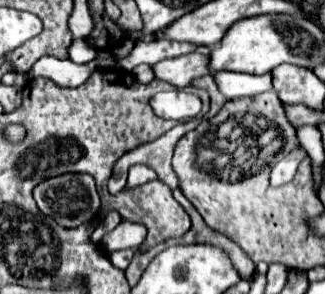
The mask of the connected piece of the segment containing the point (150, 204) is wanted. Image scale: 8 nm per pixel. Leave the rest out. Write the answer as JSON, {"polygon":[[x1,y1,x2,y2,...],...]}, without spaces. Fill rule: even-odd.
{"polygon":[[152,181,142,185,142,189,130,189,130,191,120,191,118,197,114,197,114,209,122,215,122,219,126,221,136,221,146,225,148,229,148,237,144,241,144,245,140,249,148,249,156,243,162,243,170,237,180,237,190,229,190,217,188,213,182,209,182,205,174,199,172,189,168,185,164,185,162,181]]}

